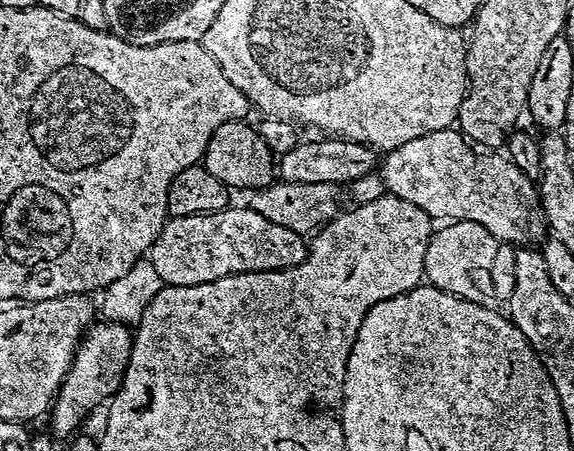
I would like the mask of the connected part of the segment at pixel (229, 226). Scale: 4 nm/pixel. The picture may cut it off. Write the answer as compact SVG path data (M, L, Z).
M246 205L234 206L209 214L168 219L147 253L164 285L193 287L230 274L288 270L306 260L307 242L302 233L266 219Z

